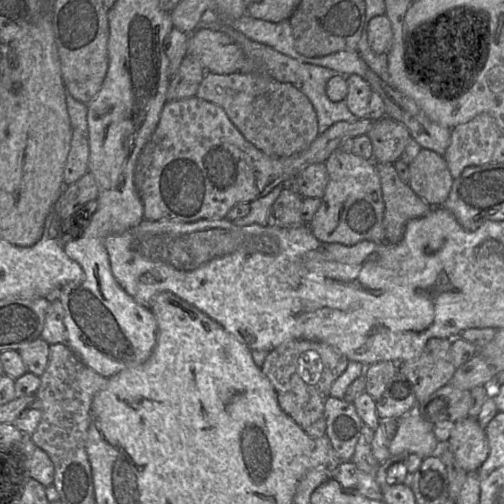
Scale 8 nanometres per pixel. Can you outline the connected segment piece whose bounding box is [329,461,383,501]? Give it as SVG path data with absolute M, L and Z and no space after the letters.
M342 462L330 469L330 476L336 480L343 490L364 496L372 500L383 500L381 488L375 477L361 471L356 465L349 462Z

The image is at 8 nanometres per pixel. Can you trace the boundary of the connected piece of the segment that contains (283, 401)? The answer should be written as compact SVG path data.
M289 340L268 352L260 369L273 386L280 408L304 429L323 417L331 386L348 364L349 360L329 345L309 340Z

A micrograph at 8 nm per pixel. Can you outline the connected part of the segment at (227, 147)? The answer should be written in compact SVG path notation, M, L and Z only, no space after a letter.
M197 97L167 102L155 131L138 157L134 171L134 184L143 204L144 219L180 222L224 219L236 204L251 203L285 180L295 178L308 165L325 162L345 139L367 135L374 122L363 118L355 122L335 123L303 151L277 158L266 155L247 141L220 106Z

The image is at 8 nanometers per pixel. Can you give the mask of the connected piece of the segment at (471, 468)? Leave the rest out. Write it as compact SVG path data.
M469 416L454 423L448 446L466 473L478 471L489 453L485 429Z

